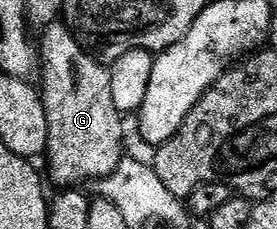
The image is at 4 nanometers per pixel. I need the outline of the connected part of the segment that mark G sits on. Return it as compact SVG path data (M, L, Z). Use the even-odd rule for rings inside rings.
M53 23L43 30L39 35L40 45L38 41L38 65L42 70L44 69L44 89L42 85L42 96L44 99L44 111L46 113L46 127L48 128L48 148L46 150L46 158L48 157L48 165L52 168L52 181L56 187L68 187L73 183L80 183L76 181L84 181L87 177L91 179L99 179L104 177L107 173L112 173L114 167L118 167L118 163L122 160L122 154L124 149L124 133L120 130L120 121L122 121L122 115L114 107L114 101L110 95L110 79L108 78L109 70L103 69L90 54L87 53L85 46L81 42L76 40L76 36L72 34L71 29L63 23Z

